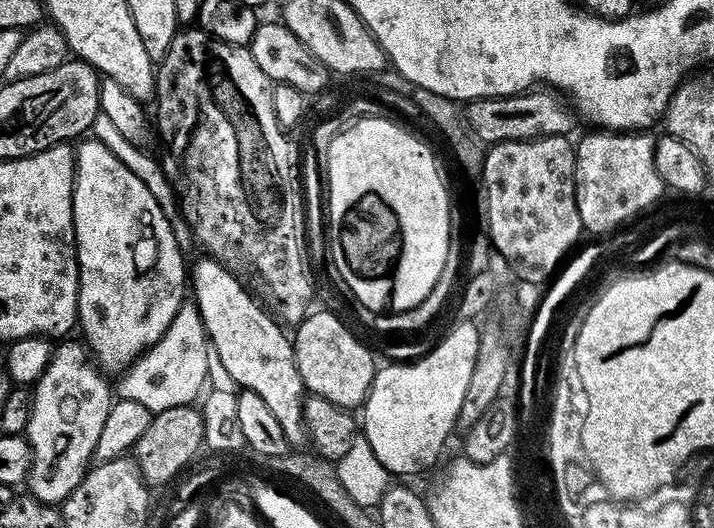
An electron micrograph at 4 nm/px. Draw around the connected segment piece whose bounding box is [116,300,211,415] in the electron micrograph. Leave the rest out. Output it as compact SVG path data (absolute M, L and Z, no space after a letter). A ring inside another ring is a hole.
M188 300L188 303L183 304L181 303L175 309L172 318L165 325L163 337L156 342L152 349L143 353L129 365L129 368L121 375L123 378L119 386L116 386L117 395L121 399L141 402L142 406L146 406L148 410L153 412L153 415L160 413L162 410L191 405L194 402L192 400L201 390L208 374L211 358L210 340L206 329L204 329L201 314L193 301Z

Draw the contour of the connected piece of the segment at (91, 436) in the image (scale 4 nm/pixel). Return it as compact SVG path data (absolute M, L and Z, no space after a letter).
M60 342L57 343L60 345L55 345L48 365L31 389L32 409L26 433L26 439L32 451L32 465L28 471L26 488L32 491L29 493L35 499L53 506L59 505L67 499L71 492L83 482L85 473L93 463L92 455L95 454L96 448L98 452L101 447L102 430L106 426L108 415L114 406L113 389L111 387L108 389L103 374L96 369L97 361L84 348L85 353L76 344L64 343L68 342Z

